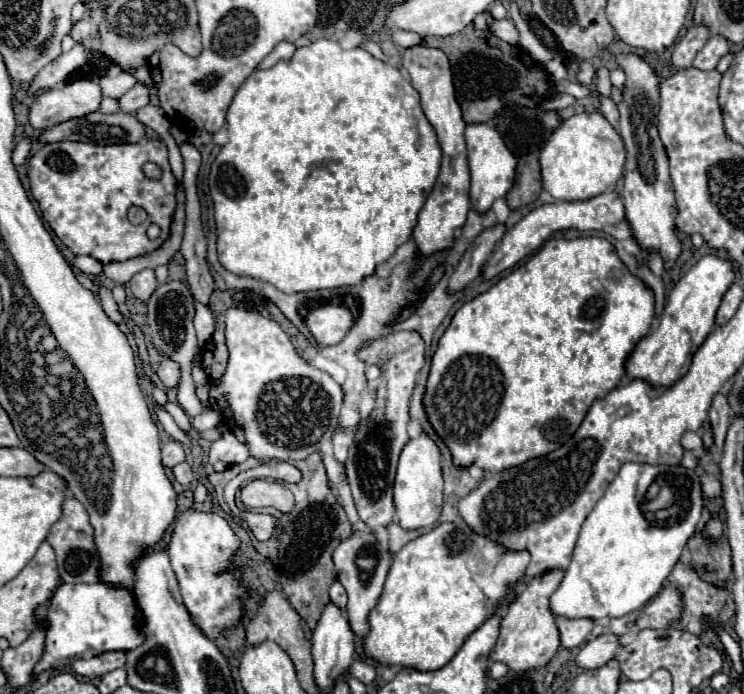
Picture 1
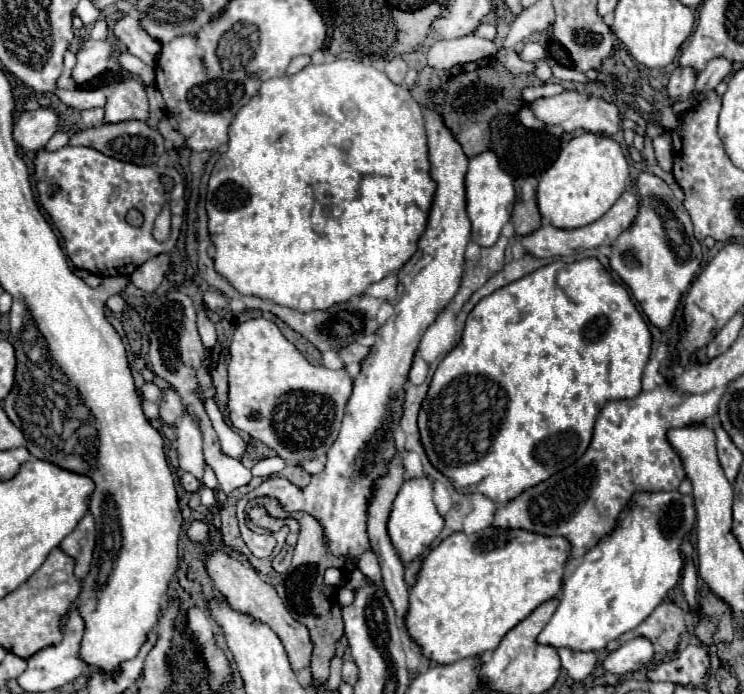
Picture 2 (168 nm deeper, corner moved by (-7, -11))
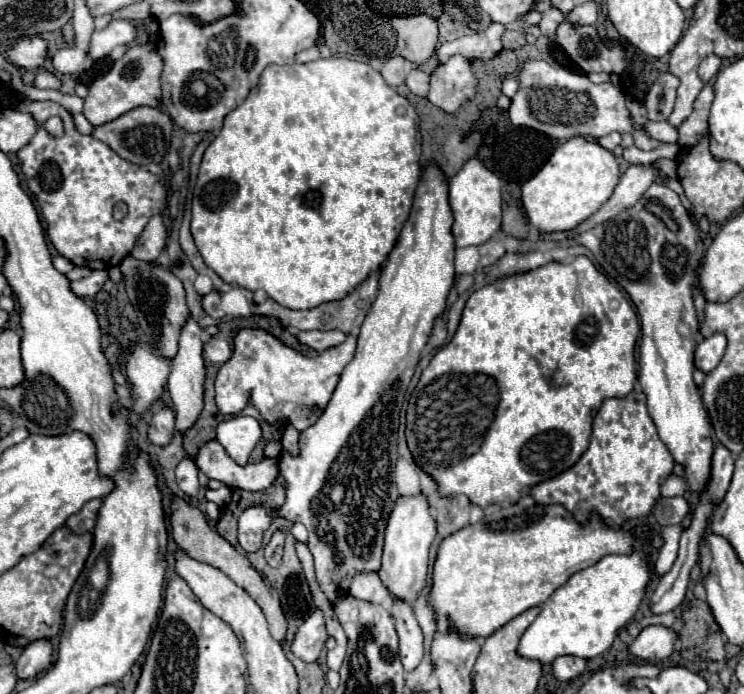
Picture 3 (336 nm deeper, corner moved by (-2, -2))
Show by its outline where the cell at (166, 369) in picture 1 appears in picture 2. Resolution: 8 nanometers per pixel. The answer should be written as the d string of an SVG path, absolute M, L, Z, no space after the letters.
M167 388L163 392L163 398L159 402L159 420L165 424L165 426L175 426L177 420L183 416L185 408L181 404L181 398L179 394L173 390L173 388Z

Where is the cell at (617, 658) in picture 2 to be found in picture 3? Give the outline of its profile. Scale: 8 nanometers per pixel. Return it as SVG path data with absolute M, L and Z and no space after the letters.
M650 625L650 627L644 627L640 635L628 645L628 653L646 661L664 659L672 653L676 639L678 635L668 627Z

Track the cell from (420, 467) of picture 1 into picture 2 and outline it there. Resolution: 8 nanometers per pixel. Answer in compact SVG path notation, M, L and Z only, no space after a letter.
M417 478L417 480L407 480L401 490L397 492L397 498L393 500L393 508L389 514L387 522L387 532L391 538L393 548L397 550L401 562L413 562L417 560L429 546L431 542L439 536L443 530L443 518L437 512L433 504L433 484L429 478Z

